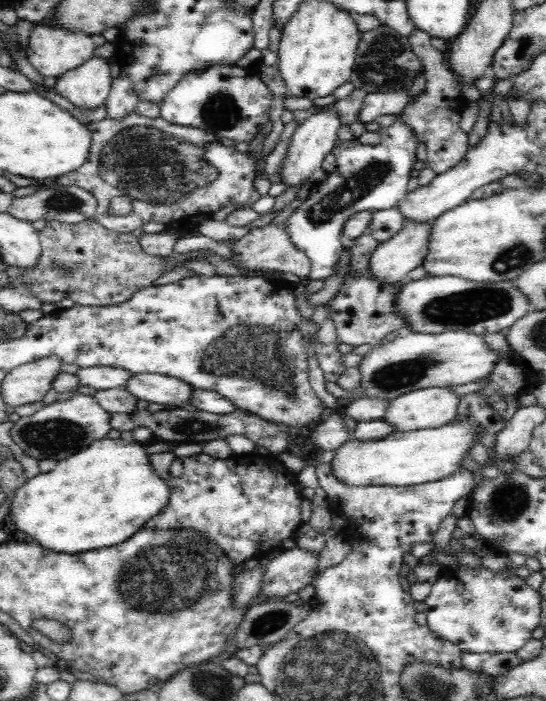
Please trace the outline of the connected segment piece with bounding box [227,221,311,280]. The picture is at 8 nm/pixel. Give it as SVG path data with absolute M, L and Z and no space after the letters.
M287 221L275 225L266 225L263 227L250 228L248 234L239 238L239 242L235 244L231 257L227 260L228 264L233 264L243 268L254 268L256 271L270 272L278 271L296 280L308 278L311 271L310 259L298 250L289 239L286 232Z

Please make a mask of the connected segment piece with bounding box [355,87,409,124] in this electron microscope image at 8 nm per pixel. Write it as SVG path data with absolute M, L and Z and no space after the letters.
M404 87L394 92L375 92L364 98L362 106L355 117L364 124L372 122L377 116L384 114L400 114L409 101L409 88Z

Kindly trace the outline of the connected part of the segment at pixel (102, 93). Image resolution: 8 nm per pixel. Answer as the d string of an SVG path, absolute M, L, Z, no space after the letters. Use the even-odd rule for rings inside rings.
M90 57L84 64L56 80L55 92L82 109L105 104L111 90L114 60Z

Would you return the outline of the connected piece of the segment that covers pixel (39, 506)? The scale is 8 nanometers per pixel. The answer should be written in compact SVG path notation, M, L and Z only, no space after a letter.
M102 437L100 440L94 440L92 444L88 445L88 448L81 449L80 452L69 456L66 460L61 460L56 468L53 468L50 472L40 473L26 481L26 484L18 488L13 494L9 513L14 528L22 534L32 536L32 539L44 546L44 549L51 549L52 552L56 553L89 552L90 549L107 548L120 544L120 542L128 540L135 532L140 531L144 524L148 523L148 520L160 515L164 508L170 504L171 490L172 488L168 486L168 482L160 478L160 474L152 465L150 458L144 454L144 446L140 446L138 442L122 442L122 440L108 440L108 438Z

